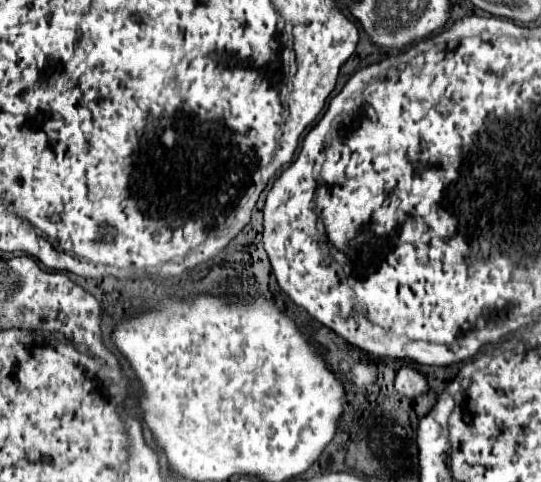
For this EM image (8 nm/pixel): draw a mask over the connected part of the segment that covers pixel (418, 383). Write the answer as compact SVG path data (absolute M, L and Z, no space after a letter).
M402 365L398 371L396 371L396 381L394 381L394 387L400 395L406 395L406 397L416 397L416 395L422 395L428 391L428 383L426 383L426 377L422 373L418 373L416 369L412 367L406 367Z

